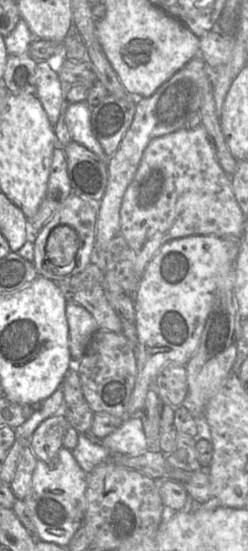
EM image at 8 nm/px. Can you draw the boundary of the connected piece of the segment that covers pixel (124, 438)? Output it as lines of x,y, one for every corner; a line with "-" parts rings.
140,417
125,418
116,431
100,439
102,446
113,453
139,456
149,451

